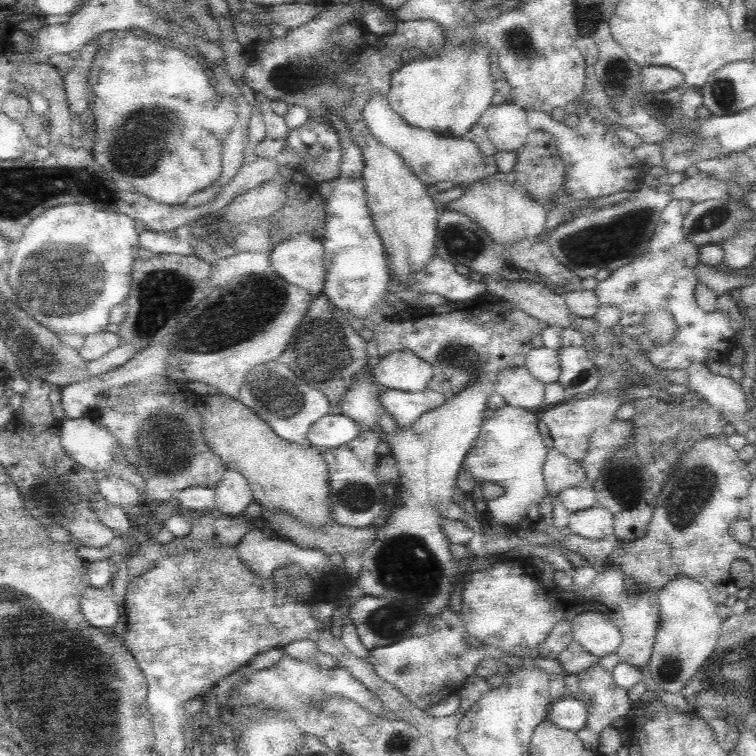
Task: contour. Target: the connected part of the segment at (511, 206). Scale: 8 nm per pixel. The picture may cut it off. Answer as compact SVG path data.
M488 176L470 184L468 188L464 188L464 194L456 202L446 206L446 210L456 210L460 214L470 216L470 220L478 222L478 226L482 226L482 230L486 230L492 236L498 248L522 238L546 234L548 210L540 202L530 200L528 194L516 190L514 184L498 180L498 176Z

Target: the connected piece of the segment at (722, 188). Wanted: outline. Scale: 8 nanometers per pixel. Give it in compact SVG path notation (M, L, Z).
M716 176L688 178L682 184L670 188L670 192L672 192L672 200L684 200L684 202L692 202L692 204L732 196L728 190L728 182L722 182Z

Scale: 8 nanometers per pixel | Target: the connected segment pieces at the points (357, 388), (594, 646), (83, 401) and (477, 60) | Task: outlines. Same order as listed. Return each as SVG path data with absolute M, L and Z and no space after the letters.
M370 364L370 372L362 376L354 386L350 386L346 396L340 400L342 414L356 420L362 430L380 430L378 418L382 408L376 404L380 390L382 388L374 376L374 366Z
M594 610L578 612L572 620L572 638L586 652L604 658L608 654L616 654L622 644L620 628L606 616Z
M152 346L152 348L144 348L140 354L136 354L132 360L128 360L124 366L118 366L116 370L112 372L106 372L106 374L98 374L98 376L92 376L88 380L82 380L82 382L76 382L72 386L66 386L62 390L62 408L66 412L66 418L80 418L80 416L86 416L86 414L92 414L92 410L96 408L96 400L98 396L108 390L108 388L114 388L114 386L124 386L124 384L132 384L132 382L138 382L138 380L144 380L144 378L150 378L154 374L164 374L166 370L166 356L170 356L172 352L168 350L168 346Z
M444 48L436 56L424 56L420 54L416 60L410 64L402 66L400 70L394 72L392 76L392 86L388 92L388 102L390 108L412 128L420 130L430 130L438 136L454 136L454 138L466 138L466 134L474 128L476 122L486 120L486 114L492 110L492 98L496 96L496 72L494 66L488 60L486 48Z

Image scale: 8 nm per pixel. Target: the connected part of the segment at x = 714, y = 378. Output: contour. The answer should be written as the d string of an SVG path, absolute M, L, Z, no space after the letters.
M692 364L688 368L688 388L690 392L698 392L704 396L704 400L720 410L730 410L736 416L742 416L744 422L748 422L748 408L746 408L746 396L742 392L740 382L734 382L728 376L720 376L708 370L706 364Z

